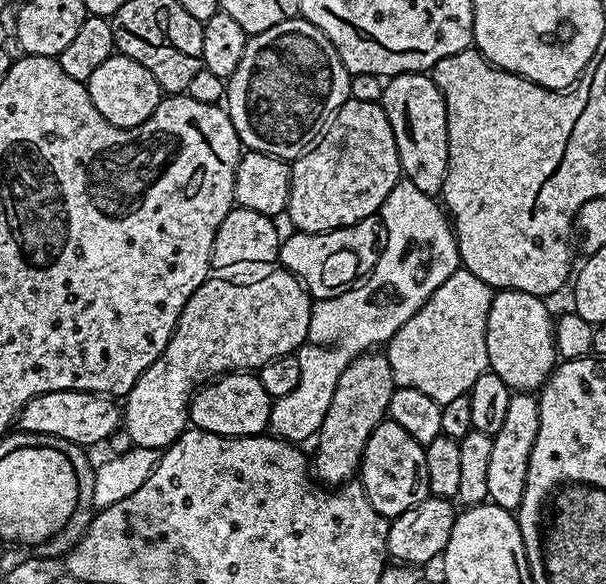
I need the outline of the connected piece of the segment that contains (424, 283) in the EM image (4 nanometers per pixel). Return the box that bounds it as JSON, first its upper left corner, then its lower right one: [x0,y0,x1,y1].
[268,180,462,442]

